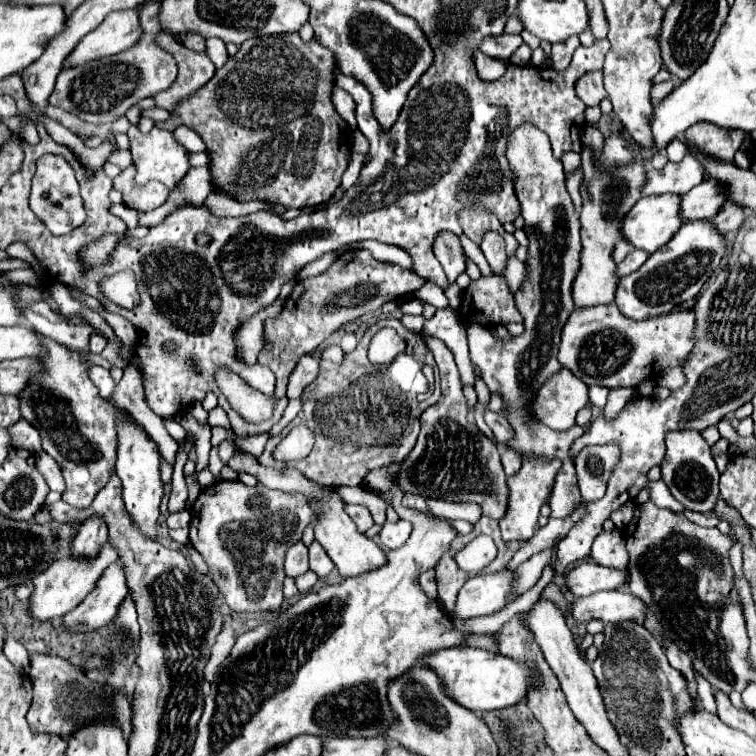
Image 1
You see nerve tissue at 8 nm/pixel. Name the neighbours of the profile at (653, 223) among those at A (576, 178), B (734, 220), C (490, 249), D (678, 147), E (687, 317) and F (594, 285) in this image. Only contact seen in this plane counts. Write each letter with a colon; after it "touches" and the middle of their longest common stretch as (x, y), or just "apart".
A: apart
B: apart
C: apart
D: apart
E: apart
F: touches (624, 216)

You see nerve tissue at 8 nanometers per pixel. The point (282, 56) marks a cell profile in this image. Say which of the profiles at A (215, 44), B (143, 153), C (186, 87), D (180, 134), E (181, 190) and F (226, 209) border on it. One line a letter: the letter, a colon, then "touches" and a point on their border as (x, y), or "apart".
A: touches (223, 65)
B: touches (163, 126)
C: touches (195, 93)
D: touches (195, 132)
E: touches (210, 179)
F: touches (245, 201)

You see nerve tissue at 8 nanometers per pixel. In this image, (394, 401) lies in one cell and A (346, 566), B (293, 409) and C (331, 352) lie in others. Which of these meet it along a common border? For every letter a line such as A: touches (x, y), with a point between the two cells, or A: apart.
A: touches (309, 477)
B: touches (299, 411)
C: touches (333, 361)

